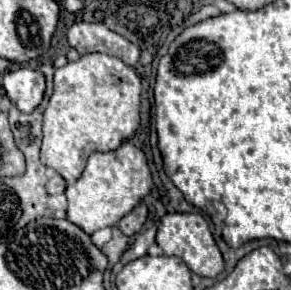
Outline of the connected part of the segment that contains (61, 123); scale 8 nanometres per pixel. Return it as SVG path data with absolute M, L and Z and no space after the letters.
M83 54L77 62L69 62L63 68L55 70L55 90L49 98L43 118L43 144L41 144L41 162L57 170L67 184L73 184L87 164L87 158L93 152L115 150L123 140L131 138L139 126L139 106L141 106L141 80L135 70L123 64L119 58L109 54Z

